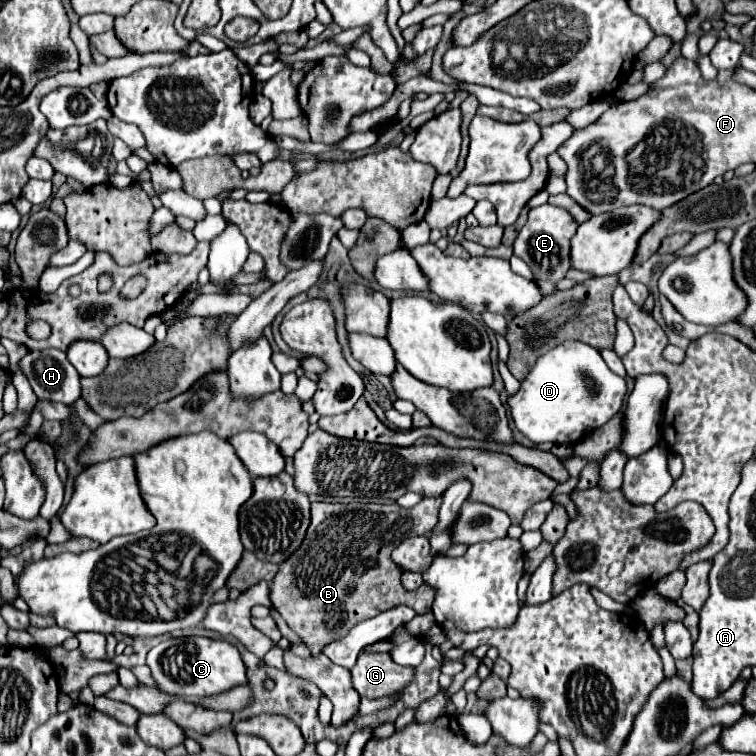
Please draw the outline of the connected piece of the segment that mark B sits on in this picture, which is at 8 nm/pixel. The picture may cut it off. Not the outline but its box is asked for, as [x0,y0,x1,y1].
[271,498,441,656]

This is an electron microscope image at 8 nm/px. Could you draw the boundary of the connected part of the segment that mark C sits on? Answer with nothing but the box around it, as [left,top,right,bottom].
[147,636,249,698]

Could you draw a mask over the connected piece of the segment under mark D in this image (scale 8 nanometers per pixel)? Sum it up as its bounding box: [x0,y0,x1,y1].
[509,342,625,444]

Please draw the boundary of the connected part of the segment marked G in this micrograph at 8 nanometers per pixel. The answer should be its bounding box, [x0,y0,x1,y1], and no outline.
[351,652,415,698]

